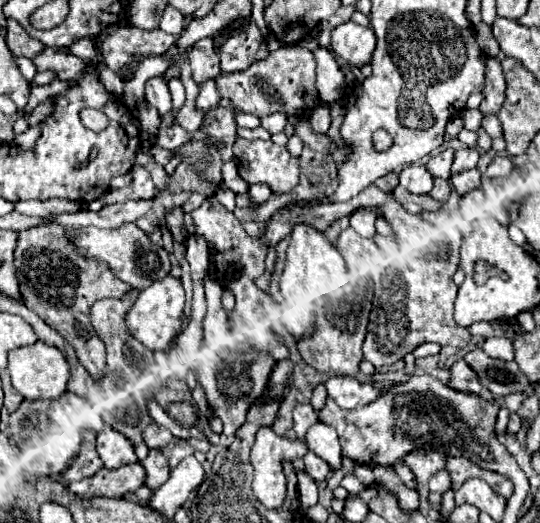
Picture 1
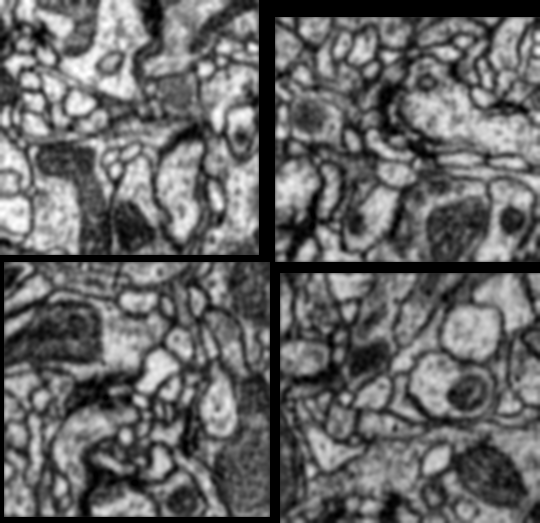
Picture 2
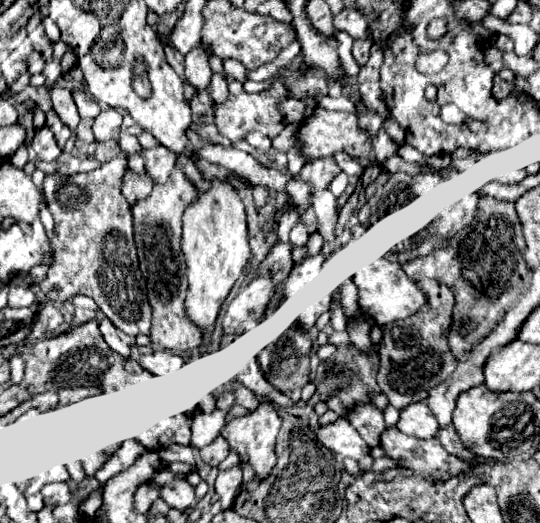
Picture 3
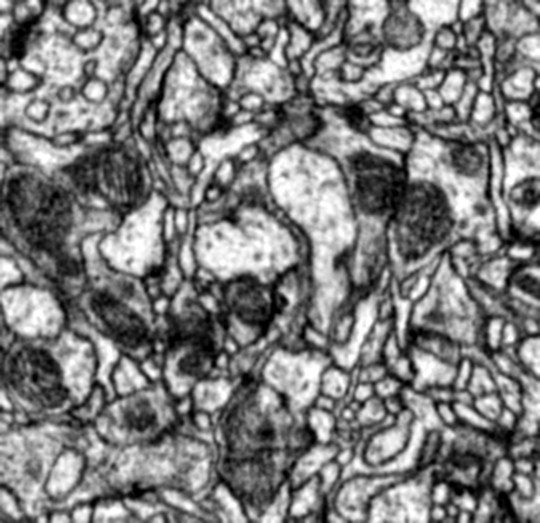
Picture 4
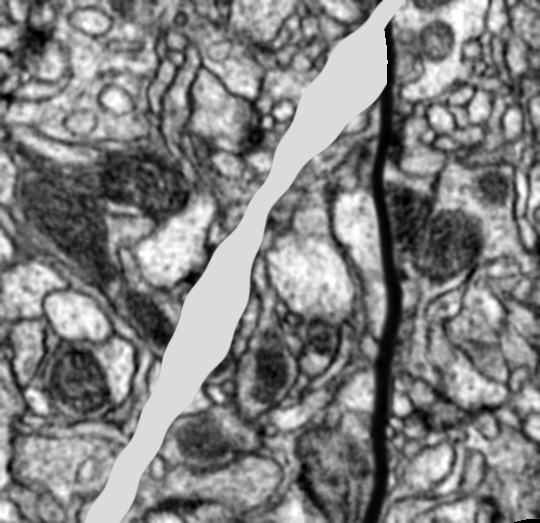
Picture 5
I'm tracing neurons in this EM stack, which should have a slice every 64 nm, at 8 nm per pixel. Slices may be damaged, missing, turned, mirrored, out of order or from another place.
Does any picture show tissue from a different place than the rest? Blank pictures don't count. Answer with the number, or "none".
none

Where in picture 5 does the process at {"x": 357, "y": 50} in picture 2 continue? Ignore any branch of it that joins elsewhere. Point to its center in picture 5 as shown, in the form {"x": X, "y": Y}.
{"x": 175, "y": 43}

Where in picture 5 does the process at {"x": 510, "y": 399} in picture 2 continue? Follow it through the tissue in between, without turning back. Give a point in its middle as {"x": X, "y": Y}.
{"x": 36, "y": 402}

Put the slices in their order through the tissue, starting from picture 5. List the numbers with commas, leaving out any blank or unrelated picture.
5, 4, 3, 1, 2

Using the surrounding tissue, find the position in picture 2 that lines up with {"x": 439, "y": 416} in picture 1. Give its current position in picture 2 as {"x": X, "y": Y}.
{"x": 46, "y": 326}

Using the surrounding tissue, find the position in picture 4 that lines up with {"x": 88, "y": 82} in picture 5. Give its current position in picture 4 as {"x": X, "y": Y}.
{"x": 70, "y": 74}

